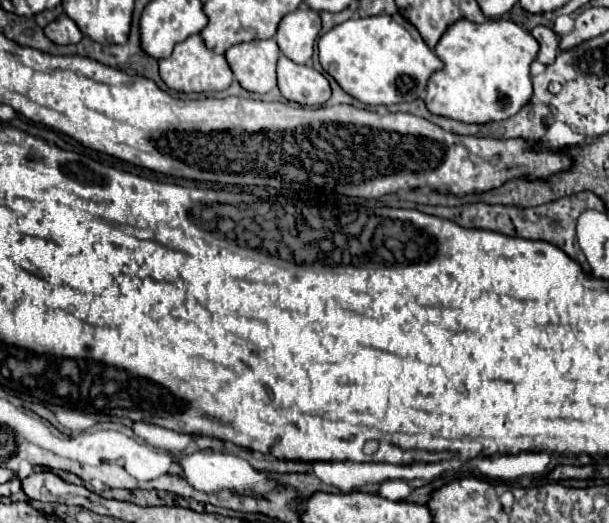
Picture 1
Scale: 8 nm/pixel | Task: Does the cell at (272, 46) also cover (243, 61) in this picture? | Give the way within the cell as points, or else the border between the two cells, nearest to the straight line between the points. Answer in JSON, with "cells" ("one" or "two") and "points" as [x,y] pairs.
{"cells":"one","points":[[257,46]]}

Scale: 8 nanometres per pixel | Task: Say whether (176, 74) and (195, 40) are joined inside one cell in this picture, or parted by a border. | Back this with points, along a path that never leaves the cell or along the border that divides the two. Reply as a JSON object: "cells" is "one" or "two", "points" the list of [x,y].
{"cells":"one","points":[[176,73],[202,63]]}

